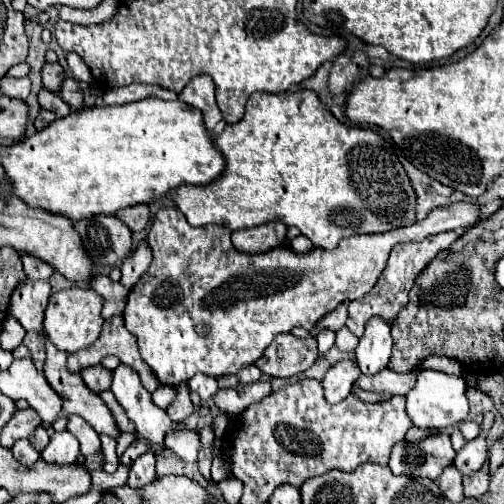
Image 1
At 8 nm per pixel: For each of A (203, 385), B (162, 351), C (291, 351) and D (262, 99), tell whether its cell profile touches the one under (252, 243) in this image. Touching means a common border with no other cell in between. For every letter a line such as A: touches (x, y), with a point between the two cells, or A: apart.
A: apart
B: touches (250, 253)
C: apart
D: touches (261, 225)

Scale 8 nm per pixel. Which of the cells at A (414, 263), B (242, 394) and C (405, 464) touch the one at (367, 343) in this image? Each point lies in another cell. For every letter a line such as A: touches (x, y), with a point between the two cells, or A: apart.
A: touches (369, 319)
B: apart
C: apart

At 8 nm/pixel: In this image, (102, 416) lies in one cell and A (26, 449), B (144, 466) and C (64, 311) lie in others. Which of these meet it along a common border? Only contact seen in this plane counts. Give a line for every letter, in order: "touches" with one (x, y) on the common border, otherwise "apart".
A: apart
B: apart
C: touches (54, 344)

